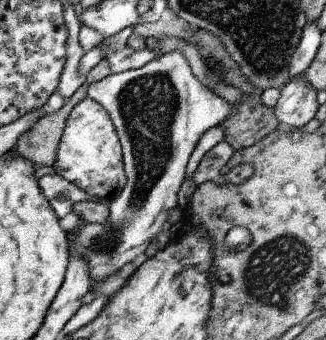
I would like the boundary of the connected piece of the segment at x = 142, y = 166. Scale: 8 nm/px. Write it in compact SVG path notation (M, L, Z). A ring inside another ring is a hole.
M176 49L164 53L160 57L155 57L153 60L147 62L147 64L141 66L141 68L111 72L105 78L99 79L94 83L89 83L89 86L86 88L86 96L97 102L97 104L100 104L109 115L110 121L114 126L117 138L120 142L124 173L126 176L126 183L117 193L117 196L114 197L113 200L106 202L108 210L107 218L102 223L83 223L80 227L76 228L76 231L73 231L66 236L66 239L68 240L68 259L69 253L75 252L86 262L90 284L93 286L95 283L100 283L106 278L113 276L124 264L133 262L133 260L135 260L141 253L145 252L145 249L149 248L150 242L157 236L157 234L159 234L159 232L161 232L161 226L163 226L163 222L167 220L167 212L169 212L171 208L177 206L175 195L177 194L177 190L179 190L179 186L181 186L181 182L185 179L184 174L186 173L187 161L190 158L191 151L195 148L197 141L200 139L201 134L208 128L219 125L220 122L223 122L227 117L230 117L234 113L234 106L229 102L225 102L222 98L220 99L218 95L213 93L213 91L209 90L204 85L201 85L199 80L191 74L187 61L183 55L181 55L181 52Z

